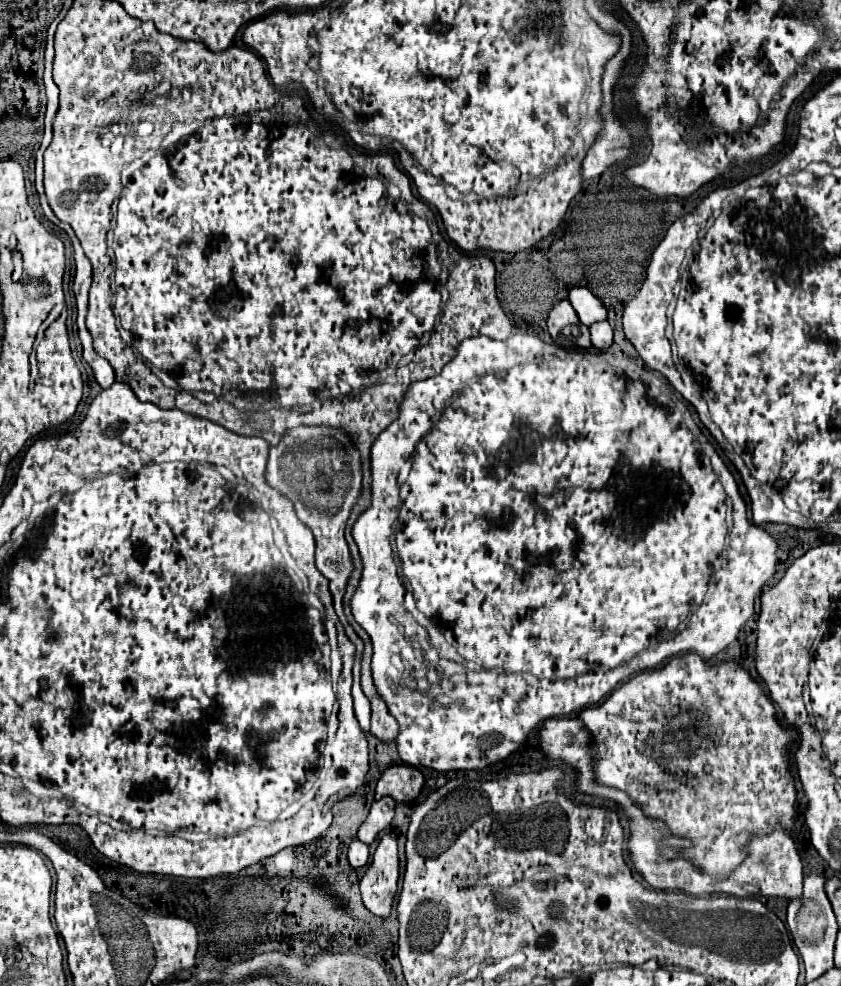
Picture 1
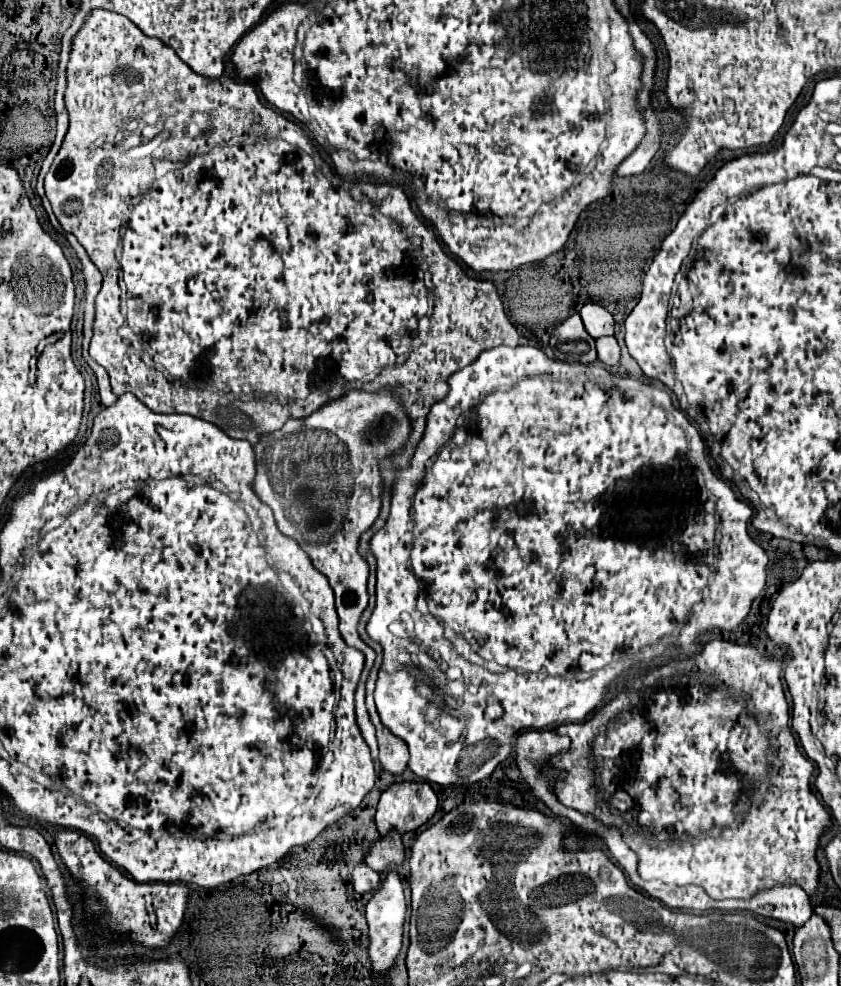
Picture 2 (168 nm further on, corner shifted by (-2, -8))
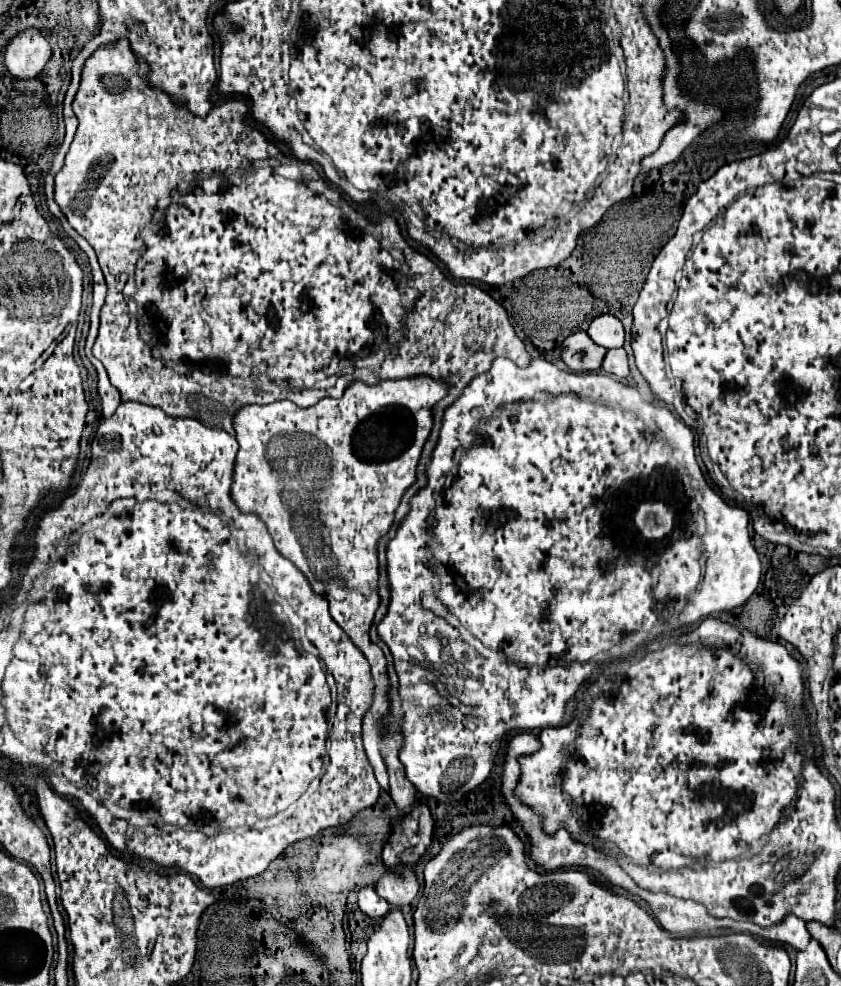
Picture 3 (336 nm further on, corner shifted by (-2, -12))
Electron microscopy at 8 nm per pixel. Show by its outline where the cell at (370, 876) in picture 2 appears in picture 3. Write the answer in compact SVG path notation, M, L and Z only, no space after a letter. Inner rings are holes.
M372 886L360 888L360 892L358 892L358 906L360 906L360 910L362 910L364 914L368 914L368 916L372 916L372 918L382 918L382 916L386 916L388 910L390 910L390 904L388 904L386 900L382 900L382 898L374 892Z

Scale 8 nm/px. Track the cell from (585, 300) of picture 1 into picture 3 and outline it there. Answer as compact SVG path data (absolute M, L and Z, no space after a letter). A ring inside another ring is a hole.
M602 314L594 318L588 326L588 336L604 348L620 348L624 344L624 326L612 314Z

